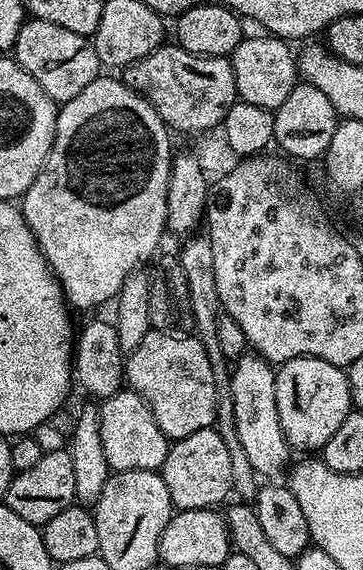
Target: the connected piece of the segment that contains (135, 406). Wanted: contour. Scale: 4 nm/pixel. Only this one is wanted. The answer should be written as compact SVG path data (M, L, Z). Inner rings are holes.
M124 387L111 397L102 398L98 406L101 448L105 451L108 466L115 471L134 469L162 470L169 448L169 438L157 427L153 411L129 387Z

